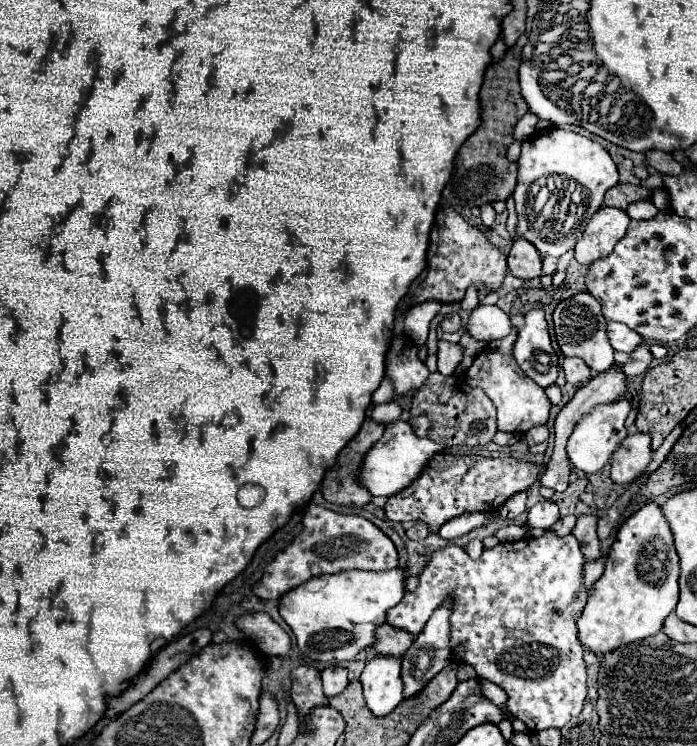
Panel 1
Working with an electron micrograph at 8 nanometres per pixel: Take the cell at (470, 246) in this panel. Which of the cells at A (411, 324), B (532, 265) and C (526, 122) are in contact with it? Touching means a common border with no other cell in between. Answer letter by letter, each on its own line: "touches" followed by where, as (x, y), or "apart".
A: touches (432, 300)
B: touches (506, 264)
C: apart

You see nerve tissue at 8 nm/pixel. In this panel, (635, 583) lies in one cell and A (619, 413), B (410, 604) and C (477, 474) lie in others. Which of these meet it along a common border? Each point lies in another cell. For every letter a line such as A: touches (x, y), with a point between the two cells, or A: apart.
A: apart
B: touches (576, 622)
C: apart

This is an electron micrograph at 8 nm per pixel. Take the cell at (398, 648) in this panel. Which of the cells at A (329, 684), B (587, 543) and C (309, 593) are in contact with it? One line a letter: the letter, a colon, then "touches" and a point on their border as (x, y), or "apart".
A: apart
B: apart
C: touches (377, 633)

